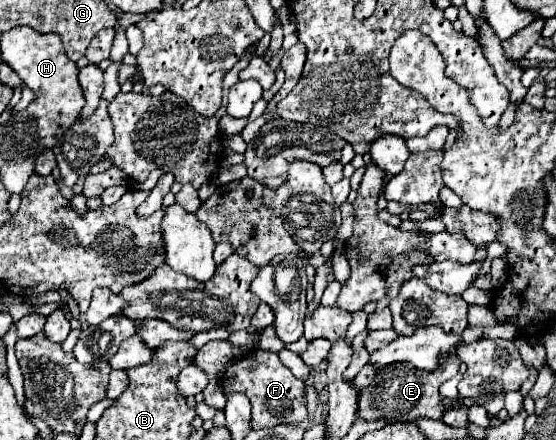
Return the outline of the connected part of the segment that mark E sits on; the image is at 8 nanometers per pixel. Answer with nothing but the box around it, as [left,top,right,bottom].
[359,363,459,421]

